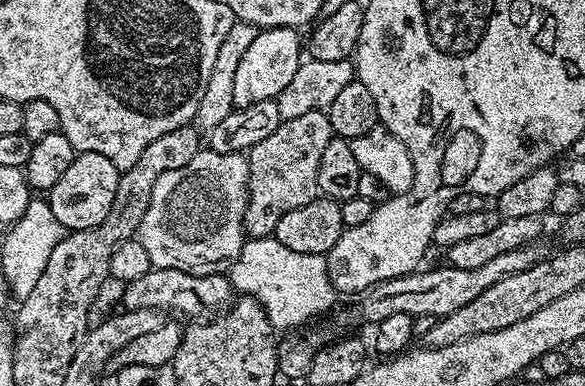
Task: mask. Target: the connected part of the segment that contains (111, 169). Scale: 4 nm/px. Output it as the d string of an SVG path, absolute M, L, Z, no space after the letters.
M85 151L76 154L69 169L61 174L60 180L49 191L49 202L57 221L61 221L68 232L84 231L101 225L113 205L120 174L113 161L109 161L109 157L101 157L101 153Z

